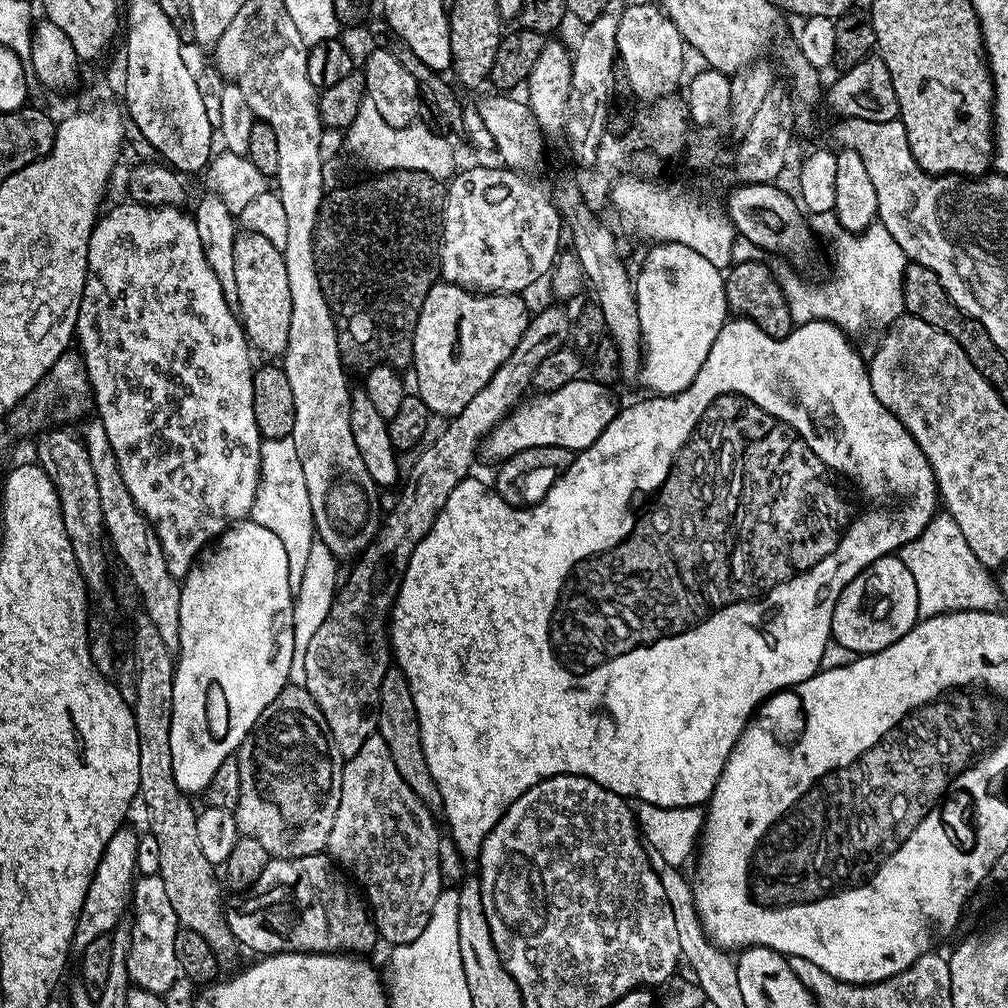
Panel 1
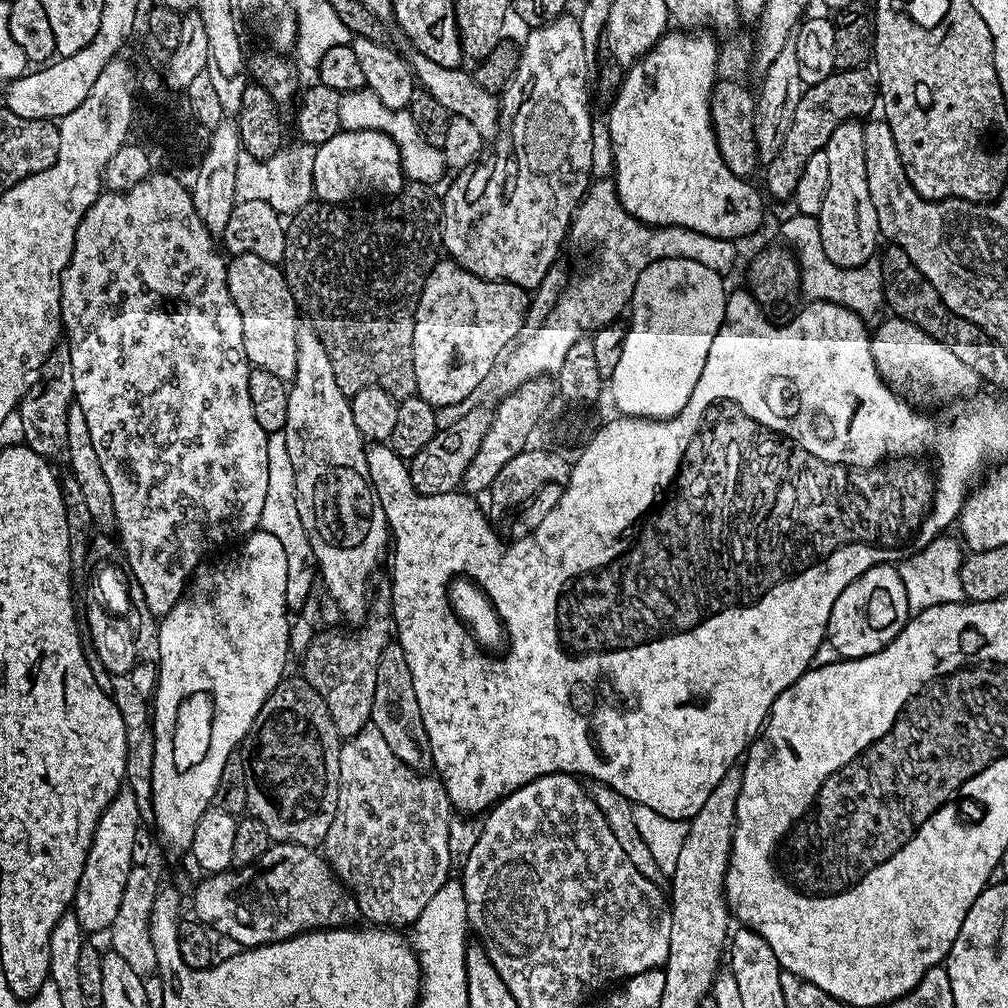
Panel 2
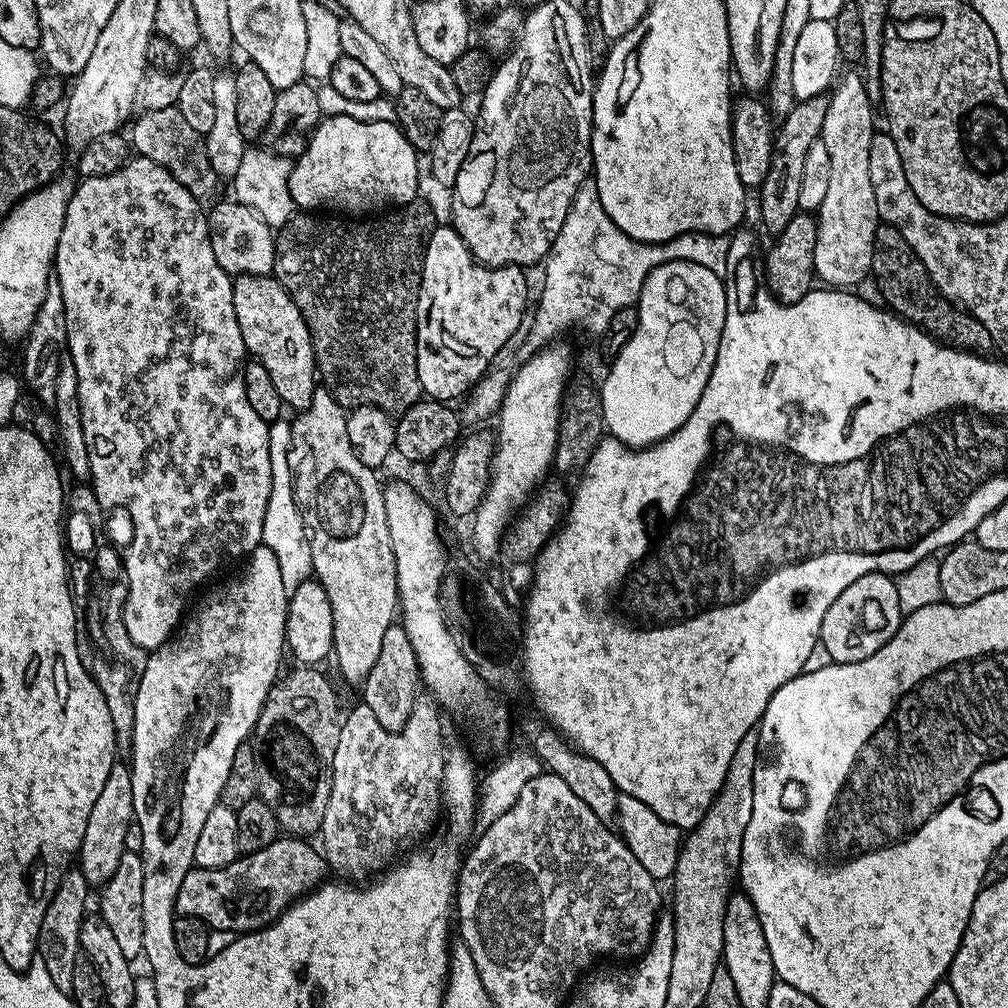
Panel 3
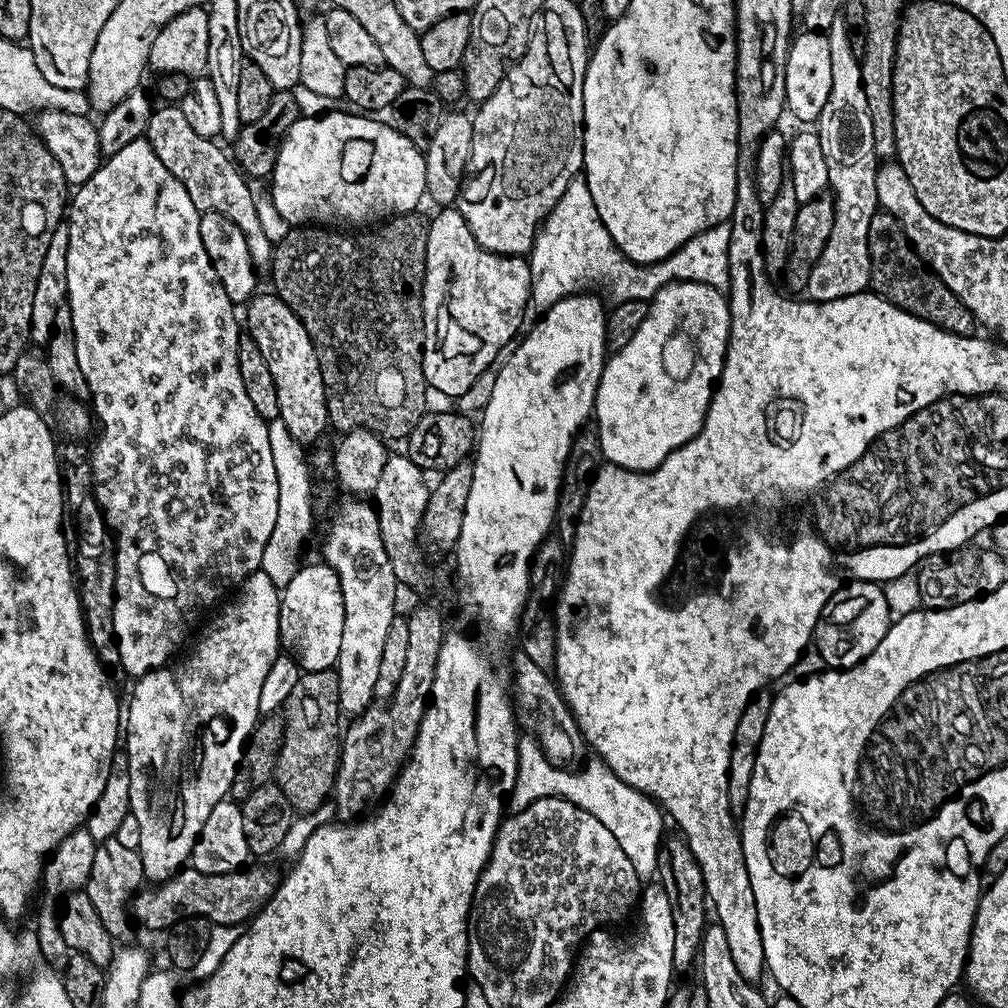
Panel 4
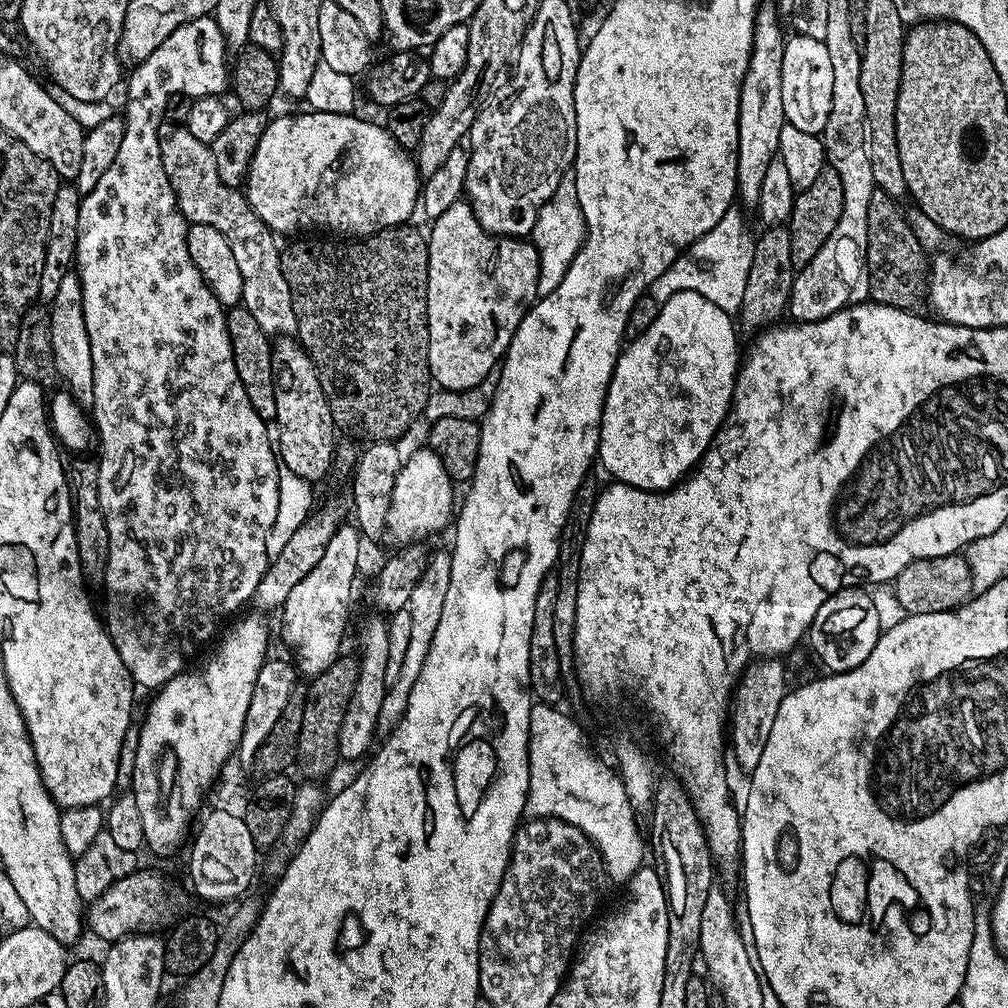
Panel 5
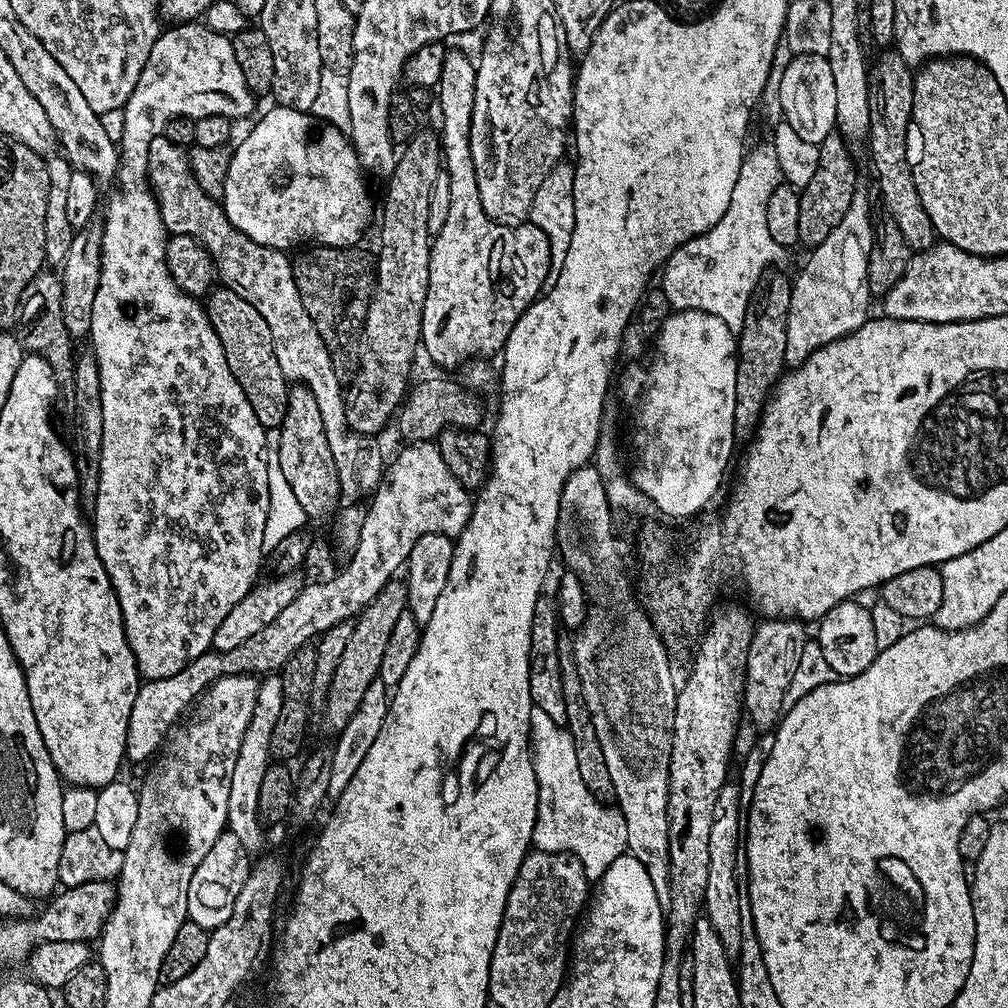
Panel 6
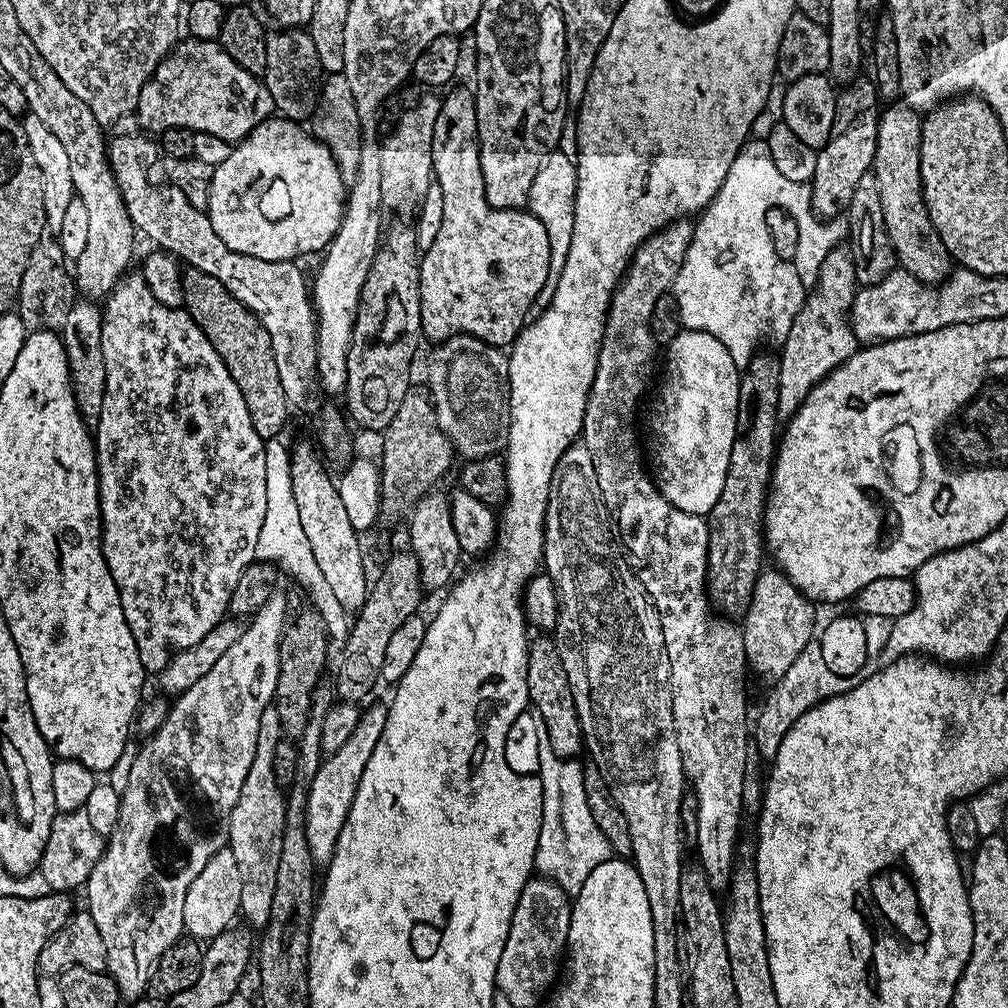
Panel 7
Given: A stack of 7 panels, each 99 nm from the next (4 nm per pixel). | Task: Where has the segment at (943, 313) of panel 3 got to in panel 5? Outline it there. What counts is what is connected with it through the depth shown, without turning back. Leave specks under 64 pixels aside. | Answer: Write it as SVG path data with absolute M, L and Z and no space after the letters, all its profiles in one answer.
M878 190L870 198L870 210L866 210L868 294L877 304L912 310L926 292L926 250L918 242L905 209L896 204L894 197Z

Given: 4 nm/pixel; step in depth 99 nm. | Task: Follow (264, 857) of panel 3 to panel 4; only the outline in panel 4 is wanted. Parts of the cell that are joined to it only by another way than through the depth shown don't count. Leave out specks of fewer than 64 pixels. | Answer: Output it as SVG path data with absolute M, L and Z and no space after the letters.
M185 866L171 880L159 881L155 886L141 887L132 897L130 916L137 925L152 932L163 933L177 920L189 916L204 916L213 924L247 925L248 921L264 907L278 883L264 868L245 867L239 872L226 874L202 874Z

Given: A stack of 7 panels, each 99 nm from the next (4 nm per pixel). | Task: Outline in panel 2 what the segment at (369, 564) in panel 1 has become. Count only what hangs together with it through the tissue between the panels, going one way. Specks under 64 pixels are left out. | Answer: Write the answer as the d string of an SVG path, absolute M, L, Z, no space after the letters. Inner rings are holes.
M475 407L455 424L451 424L444 430L437 429L434 438L430 438L430 442L426 442L426 446L422 446L422 450L418 450L418 454L411 457L410 471L416 491L421 496L457 491L463 485L466 466L474 462L474 454L478 454L482 439L486 438L492 422L493 411L484 412L482 408ZM377 583L370 607L359 625L357 632L317 631L310 641L308 649L302 655L304 669L302 675L306 682L326 702L330 718L341 738L356 736L363 728L369 727L374 706L374 686L378 682L378 662L382 650L394 636L392 619L393 585Z

